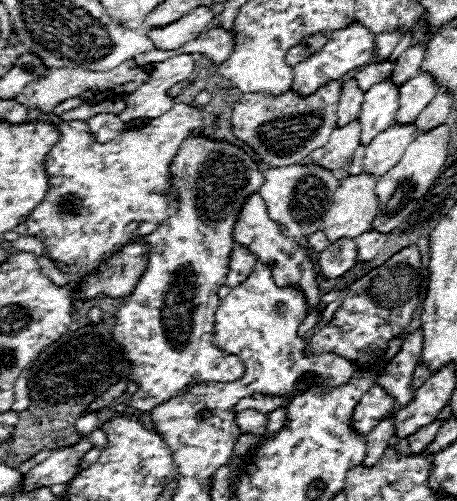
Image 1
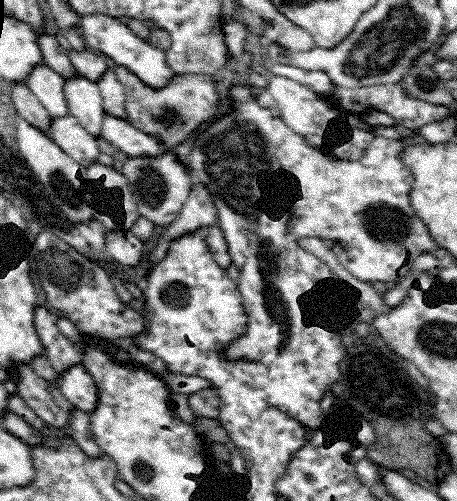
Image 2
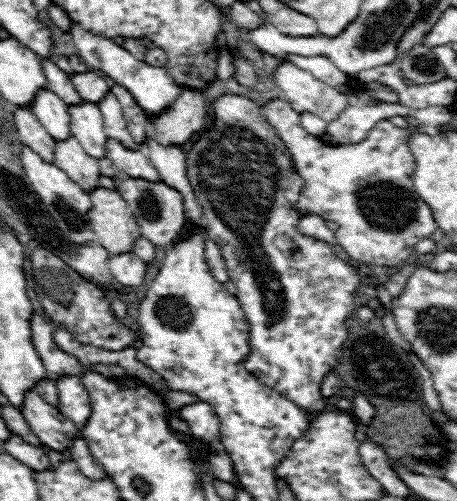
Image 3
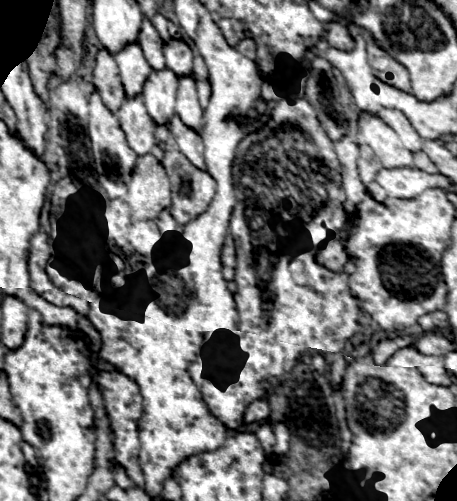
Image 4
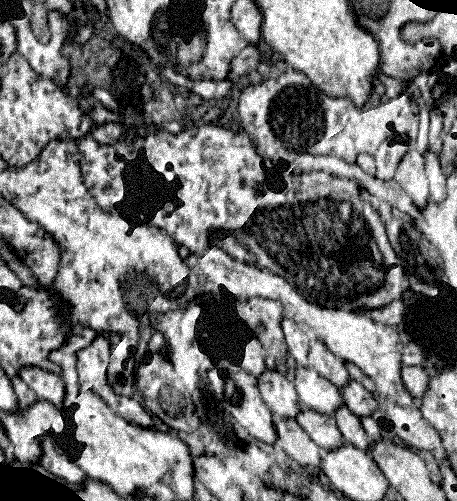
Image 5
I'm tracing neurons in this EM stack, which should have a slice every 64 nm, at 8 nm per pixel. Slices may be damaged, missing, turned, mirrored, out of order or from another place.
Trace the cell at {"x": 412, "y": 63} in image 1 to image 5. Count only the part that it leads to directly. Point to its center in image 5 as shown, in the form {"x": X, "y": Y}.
{"x": 351, "y": 428}

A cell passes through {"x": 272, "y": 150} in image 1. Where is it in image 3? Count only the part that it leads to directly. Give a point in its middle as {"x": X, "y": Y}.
{"x": 187, "y": 114}

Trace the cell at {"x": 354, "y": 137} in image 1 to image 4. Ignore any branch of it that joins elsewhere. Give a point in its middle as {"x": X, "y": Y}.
{"x": 188, "y": 144}

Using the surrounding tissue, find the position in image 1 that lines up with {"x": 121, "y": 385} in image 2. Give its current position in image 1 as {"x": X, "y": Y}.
{"x": 337, "y": 402}

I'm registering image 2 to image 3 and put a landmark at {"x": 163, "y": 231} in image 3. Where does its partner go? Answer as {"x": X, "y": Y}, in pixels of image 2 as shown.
{"x": 165, "y": 214}

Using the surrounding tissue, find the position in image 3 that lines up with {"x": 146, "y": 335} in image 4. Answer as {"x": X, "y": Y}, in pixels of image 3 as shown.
{"x": 198, "y": 356}

